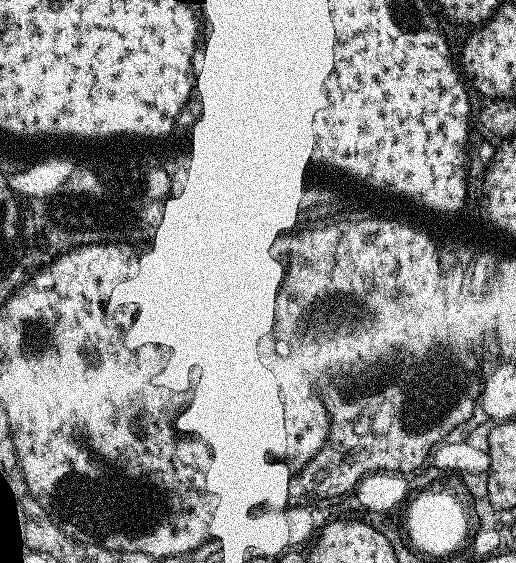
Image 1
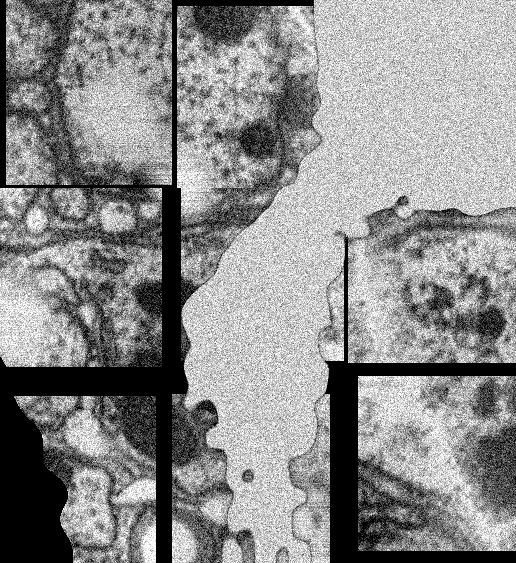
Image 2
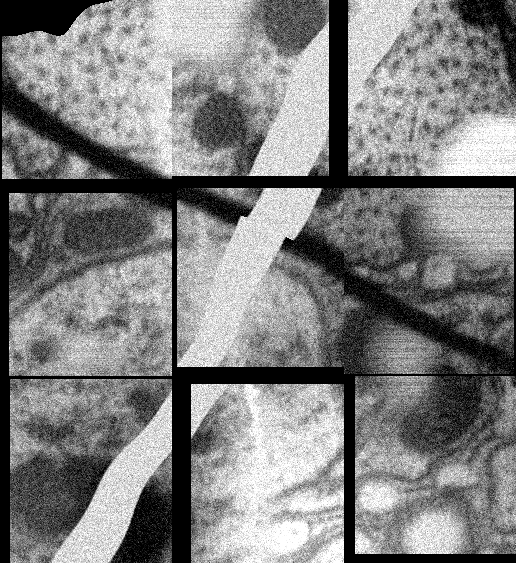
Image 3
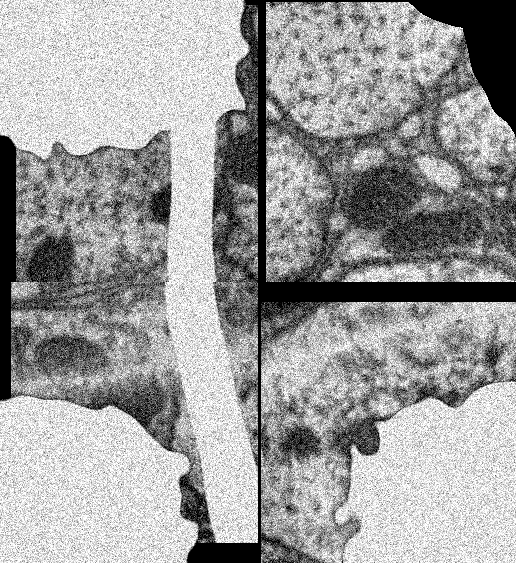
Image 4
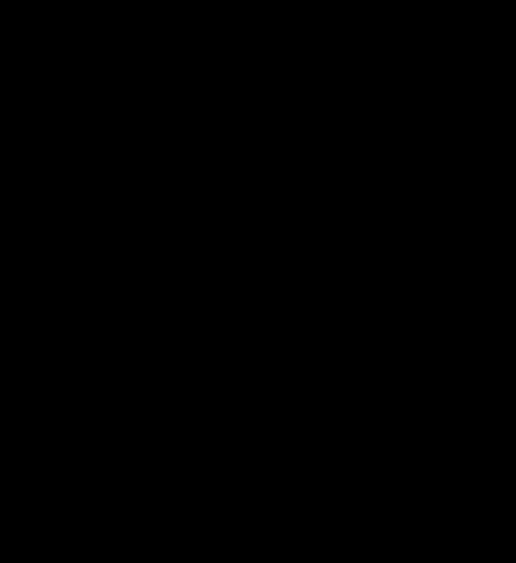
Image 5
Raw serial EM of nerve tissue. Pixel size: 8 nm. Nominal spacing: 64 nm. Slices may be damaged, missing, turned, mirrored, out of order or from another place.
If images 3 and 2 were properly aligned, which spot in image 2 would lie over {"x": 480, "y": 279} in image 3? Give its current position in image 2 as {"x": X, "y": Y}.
{"x": 77, "y": 228}

